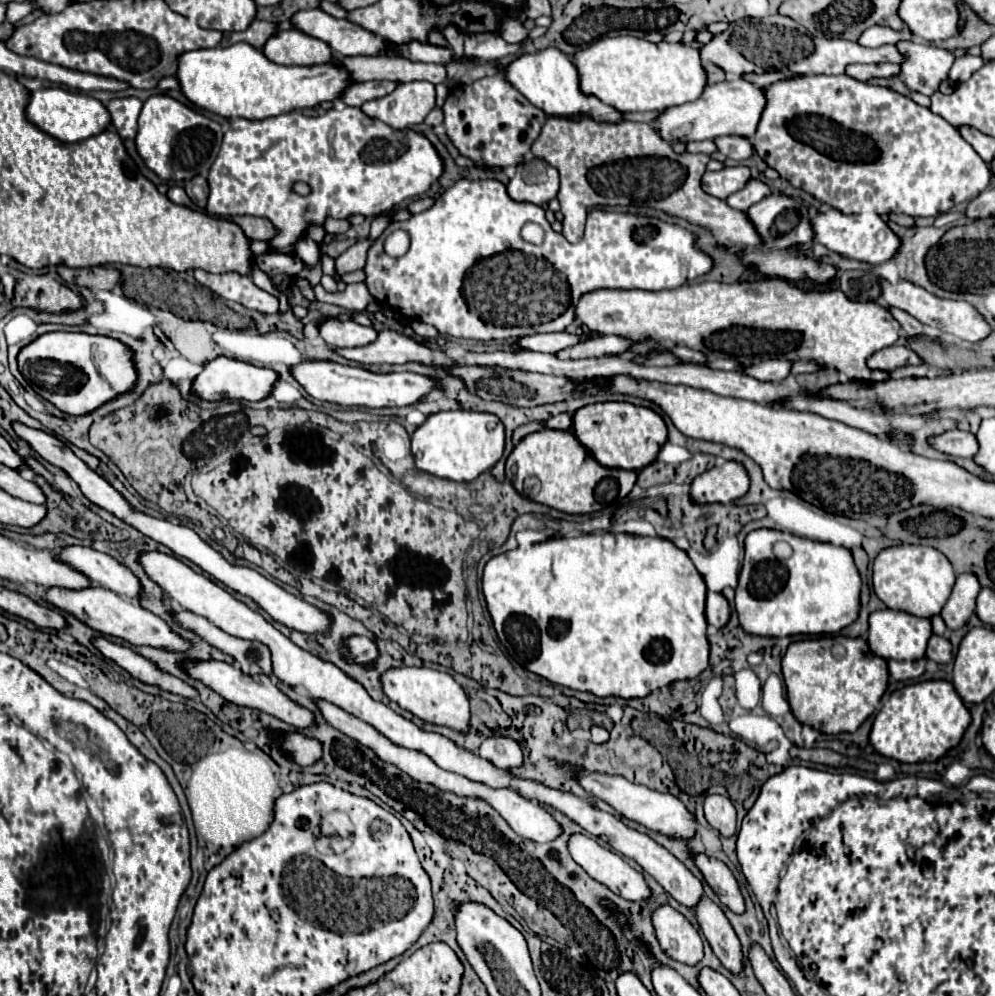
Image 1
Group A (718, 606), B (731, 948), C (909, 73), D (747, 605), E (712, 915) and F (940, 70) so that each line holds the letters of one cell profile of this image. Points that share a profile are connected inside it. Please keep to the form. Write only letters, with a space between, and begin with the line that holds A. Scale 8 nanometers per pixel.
A
B E
C F
D

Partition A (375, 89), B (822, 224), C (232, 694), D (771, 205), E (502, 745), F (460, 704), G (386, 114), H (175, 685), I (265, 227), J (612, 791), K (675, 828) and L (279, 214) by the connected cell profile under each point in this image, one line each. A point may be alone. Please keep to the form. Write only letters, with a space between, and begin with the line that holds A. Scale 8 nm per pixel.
A
B
C
D
E
F
G
H
I
J K
L

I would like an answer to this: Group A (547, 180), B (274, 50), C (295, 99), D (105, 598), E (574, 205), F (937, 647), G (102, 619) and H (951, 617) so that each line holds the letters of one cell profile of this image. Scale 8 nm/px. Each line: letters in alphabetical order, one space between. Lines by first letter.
A
B
C
D G
E
F
H

